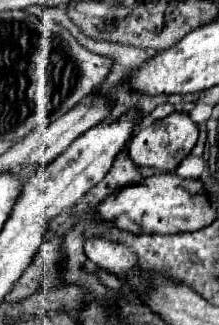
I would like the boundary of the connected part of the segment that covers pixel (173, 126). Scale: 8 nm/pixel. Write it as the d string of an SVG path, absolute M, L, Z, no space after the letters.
M172 112L166 118L140 128L128 144L128 154L138 166L154 168L156 172L174 172L178 164L190 154L196 140L198 140L198 126L190 120L190 116L186 112Z

